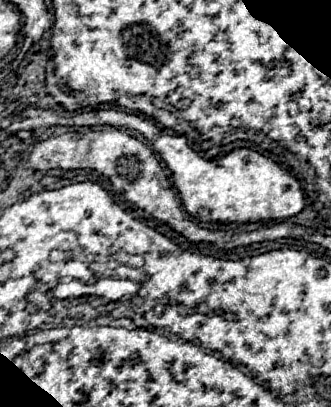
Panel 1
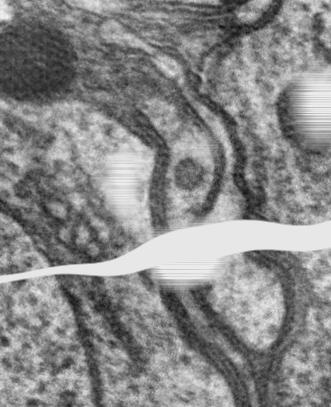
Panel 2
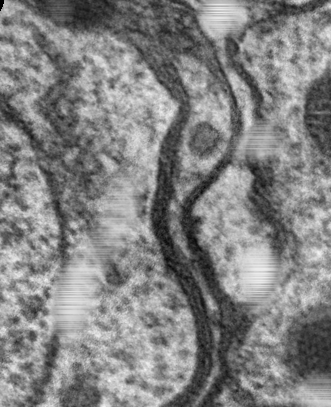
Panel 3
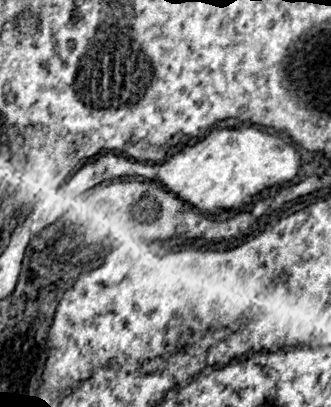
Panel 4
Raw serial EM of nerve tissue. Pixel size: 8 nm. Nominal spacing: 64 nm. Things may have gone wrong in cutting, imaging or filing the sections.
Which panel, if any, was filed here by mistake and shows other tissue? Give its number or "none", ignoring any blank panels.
none

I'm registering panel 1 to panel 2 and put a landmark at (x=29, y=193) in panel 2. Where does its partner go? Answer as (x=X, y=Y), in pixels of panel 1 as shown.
(x=41, y=302)

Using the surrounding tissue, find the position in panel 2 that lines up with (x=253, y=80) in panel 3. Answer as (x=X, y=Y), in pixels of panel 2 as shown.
(x=223, y=107)

